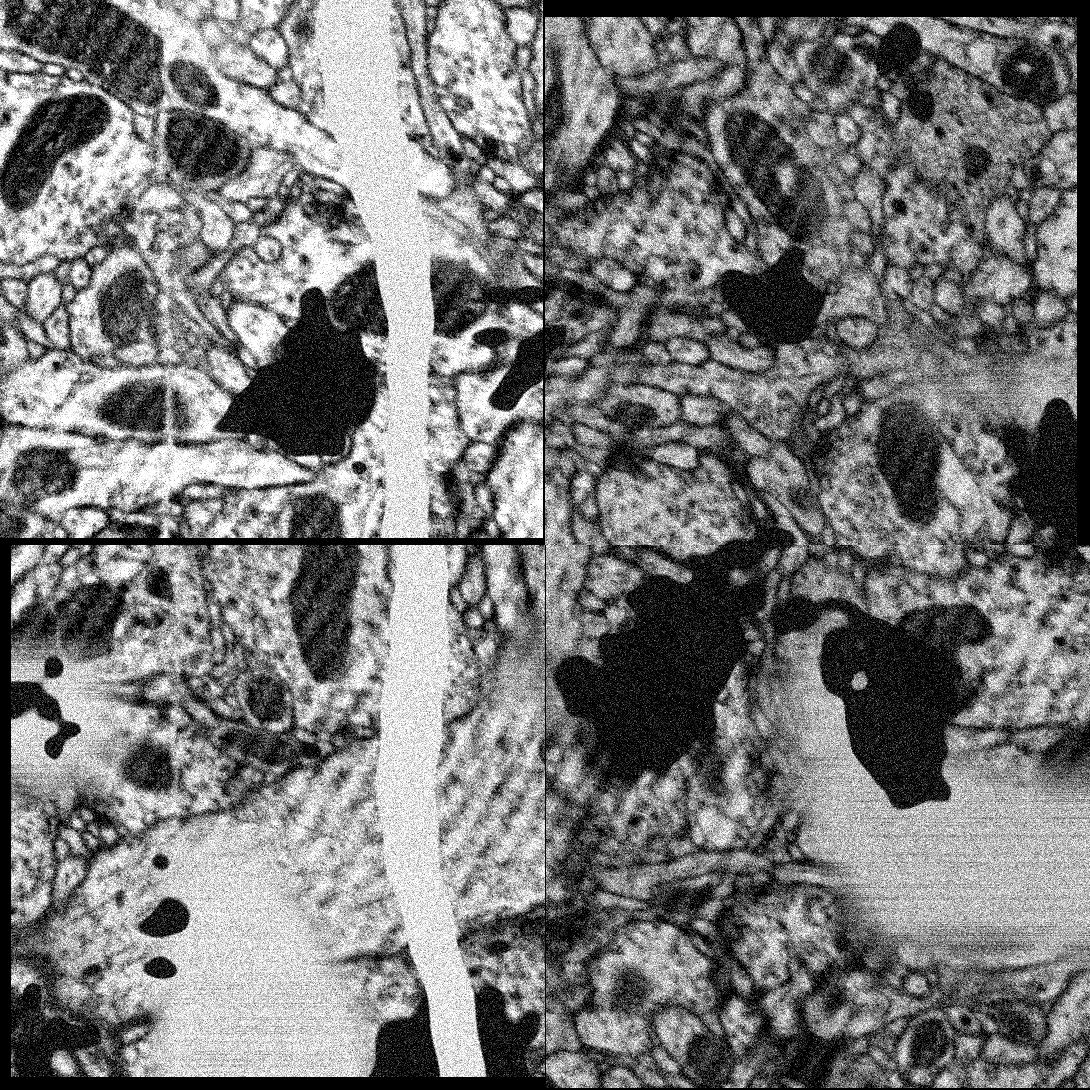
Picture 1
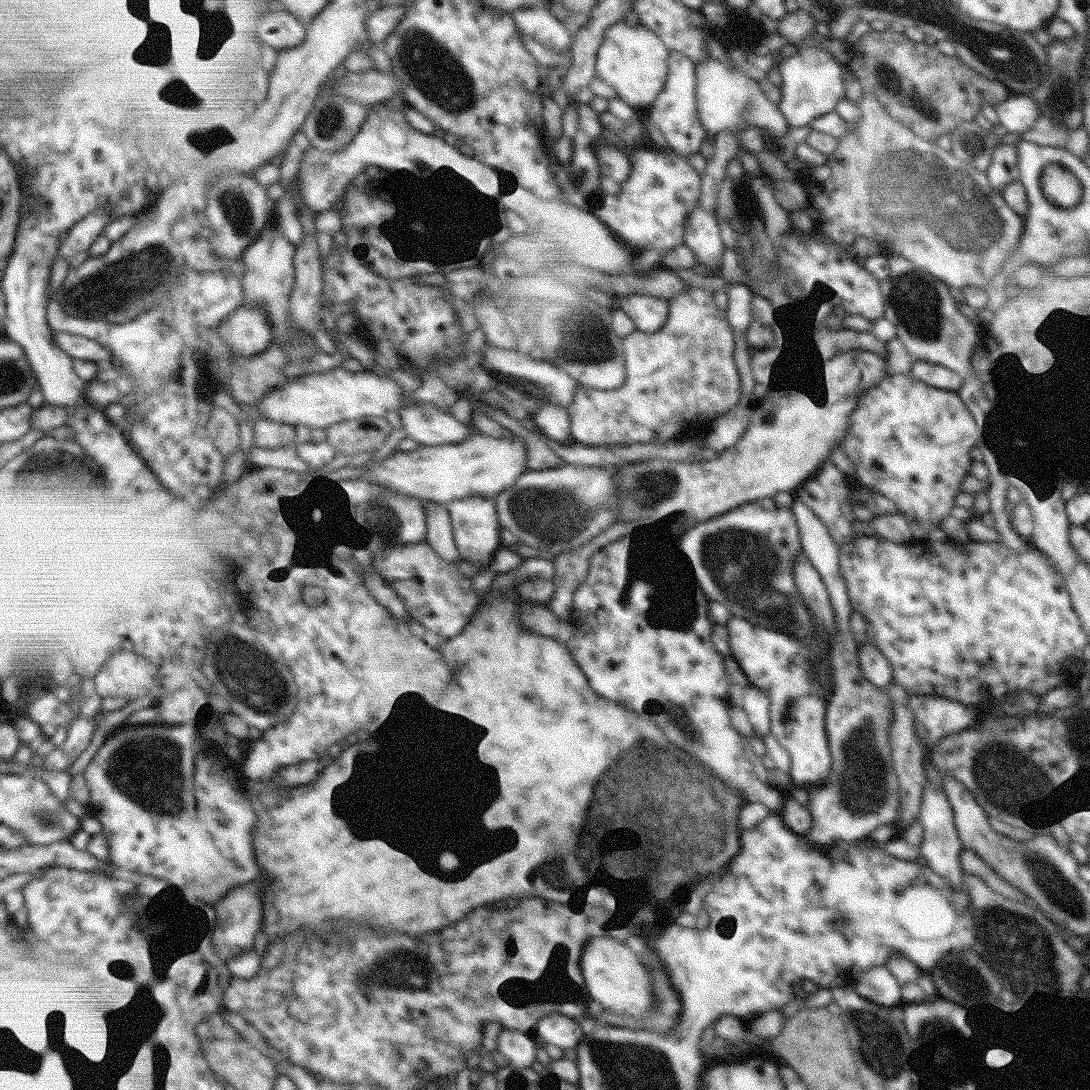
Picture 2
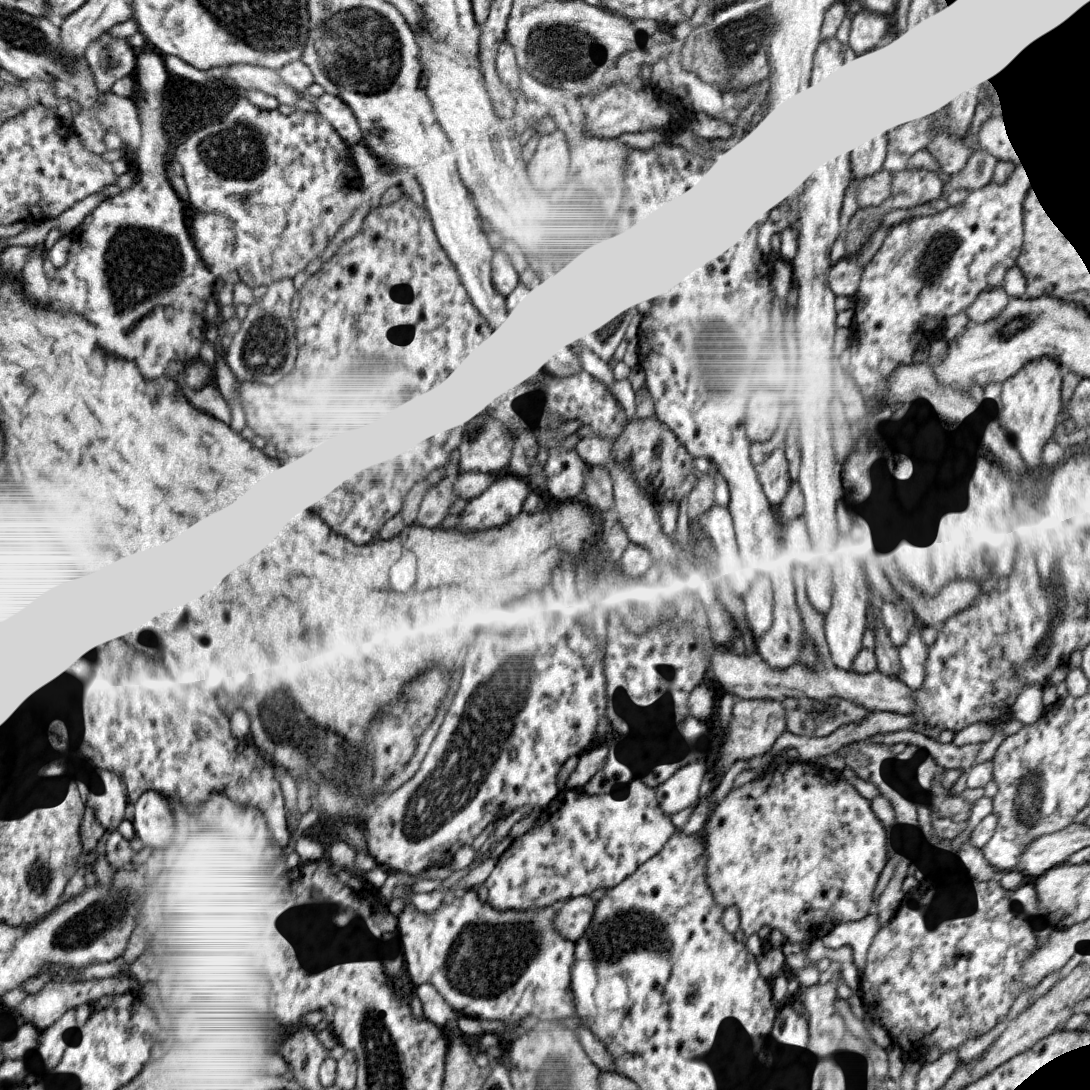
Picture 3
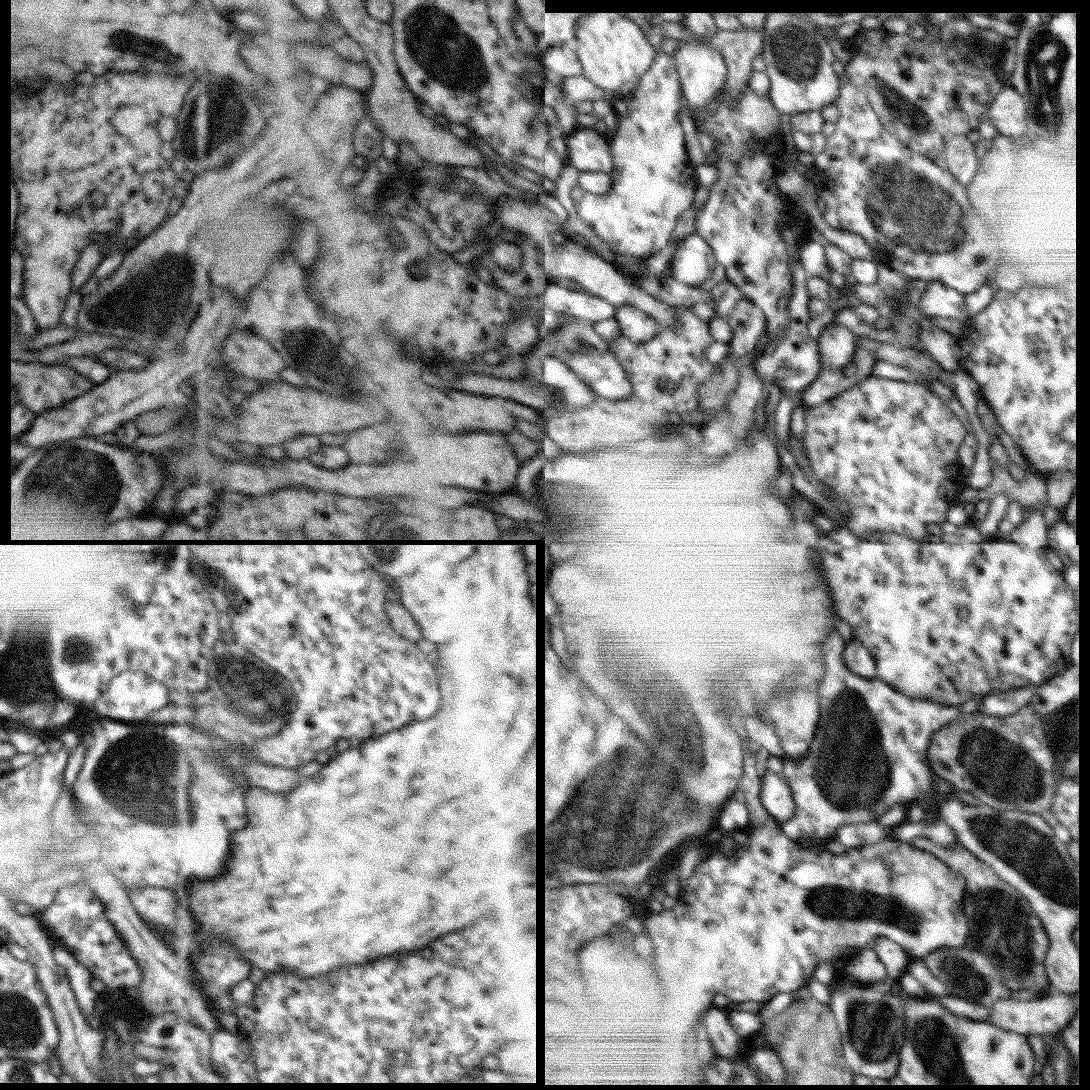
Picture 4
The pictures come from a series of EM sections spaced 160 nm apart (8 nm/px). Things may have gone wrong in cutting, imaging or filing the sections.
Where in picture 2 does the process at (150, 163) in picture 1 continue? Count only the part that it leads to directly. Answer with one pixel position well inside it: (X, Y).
(75, 138)

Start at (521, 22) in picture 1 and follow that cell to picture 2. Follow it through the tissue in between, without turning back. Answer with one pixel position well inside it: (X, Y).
(540, 25)

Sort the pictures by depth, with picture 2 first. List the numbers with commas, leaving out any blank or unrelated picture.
2, 4, 3, 1

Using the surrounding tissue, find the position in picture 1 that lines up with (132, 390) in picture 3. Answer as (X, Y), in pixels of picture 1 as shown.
(240, 823)

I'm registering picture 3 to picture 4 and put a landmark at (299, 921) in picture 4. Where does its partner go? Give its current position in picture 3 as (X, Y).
(82, 470)

